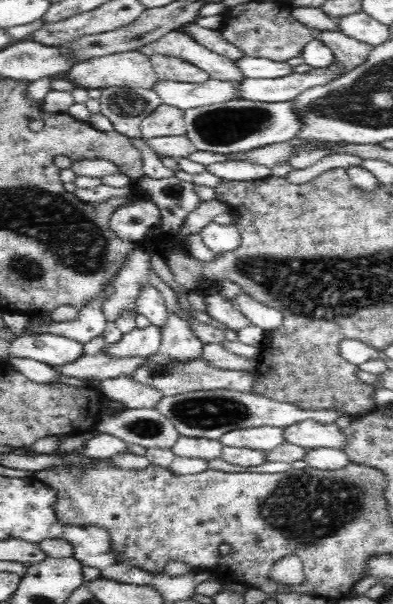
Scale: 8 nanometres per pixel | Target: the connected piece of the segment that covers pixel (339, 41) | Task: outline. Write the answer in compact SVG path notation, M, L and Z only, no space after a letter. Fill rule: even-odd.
M313 29L313 34L334 53L336 61L342 65L343 74L359 67L373 49L372 45L347 37L341 31L318 31L318 29Z

